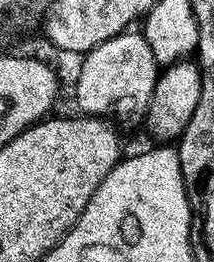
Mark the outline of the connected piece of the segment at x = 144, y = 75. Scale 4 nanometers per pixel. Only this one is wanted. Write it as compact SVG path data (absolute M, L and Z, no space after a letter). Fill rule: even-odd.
M127 32L104 40L96 49L81 59L78 83L74 94L83 115L113 120L115 123L138 122L146 117L146 109L152 100L152 88L160 73L158 61L148 48L148 40L141 33Z

